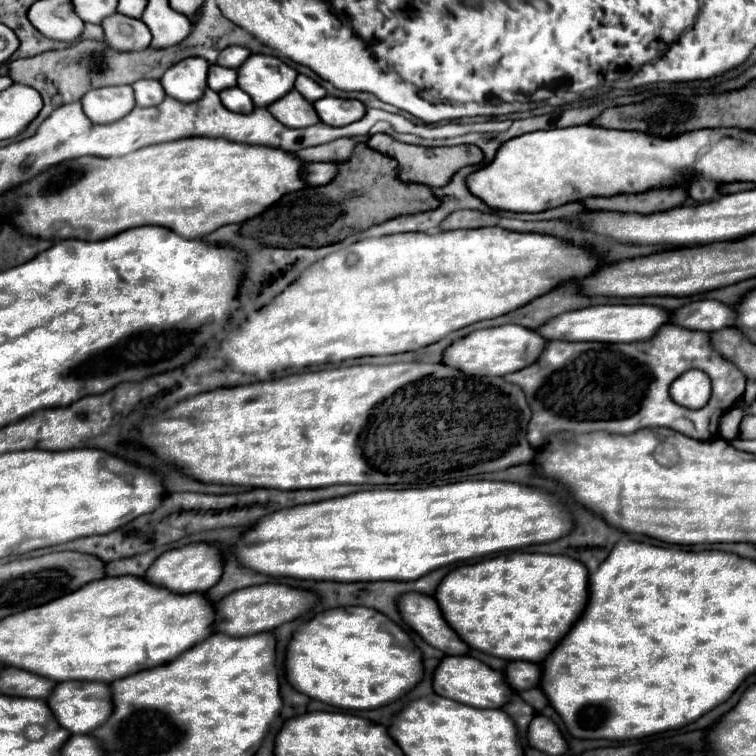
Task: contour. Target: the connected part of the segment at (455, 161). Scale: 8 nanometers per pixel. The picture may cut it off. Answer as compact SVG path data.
M374 134L368 140L368 146L372 146L374 150L392 156L400 170L398 170L398 178L402 182L418 182L418 184L426 184L430 188L438 188L444 186L450 176L468 164L478 164L482 160L482 152L478 146L442 146L442 148L424 148L424 146L414 146L414 144L402 144L394 138L390 138L388 134Z

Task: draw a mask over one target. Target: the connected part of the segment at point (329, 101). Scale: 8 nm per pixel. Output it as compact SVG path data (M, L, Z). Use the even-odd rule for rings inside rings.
M324 96L322 100L314 102L314 108L320 120L328 126L346 126L350 122L360 120L366 114L366 106L362 102L334 96Z

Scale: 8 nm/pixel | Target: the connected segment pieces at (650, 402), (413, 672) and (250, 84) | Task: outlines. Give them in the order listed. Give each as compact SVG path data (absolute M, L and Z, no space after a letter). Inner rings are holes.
M666 324L648 342L602 344L554 340L546 344L546 350L532 366L506 374L504 380L518 384L526 392L532 408L528 442L536 450L548 444L548 436L560 432L632 434L642 428L670 428L696 440L710 440L718 434L722 414L732 408L732 402L744 394L746 386L743 373L710 348L710 334L690 332L676 324ZM692 368L706 372L712 380L710 402L700 410L682 408L668 394L670 384Z
M350 606L316 614L310 622L294 632L288 646L286 672L290 684L314 700L322 700L342 710L374 710L406 696L422 680L424 668L422 652L404 628L374 608Z
M252 54L238 68L238 86L250 94L256 106L268 108L294 88L298 72L276 56Z

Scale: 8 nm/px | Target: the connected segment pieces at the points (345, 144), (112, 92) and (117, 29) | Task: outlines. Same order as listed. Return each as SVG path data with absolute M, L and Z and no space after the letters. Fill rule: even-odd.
M338 138L332 144L326 146L314 146L306 148L302 152L294 152L294 156L302 162L332 162L332 160L348 160L352 148L354 148L352 138Z
M106 86L84 94L84 114L98 124L114 124L124 118L136 104L132 86Z
M112 14L104 18L102 28L106 44L110 44L110 48L118 48L120 52L138 52L146 48L152 40L152 34L142 20L122 14Z

